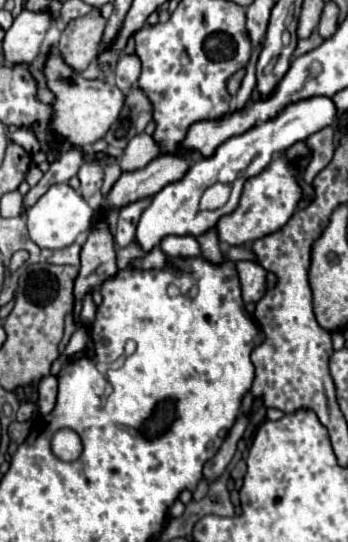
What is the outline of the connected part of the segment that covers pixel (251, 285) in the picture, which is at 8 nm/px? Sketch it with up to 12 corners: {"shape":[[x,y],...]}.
{"shape":[[238,261],[244,303],[266,293],[266,271],[254,261]]}

